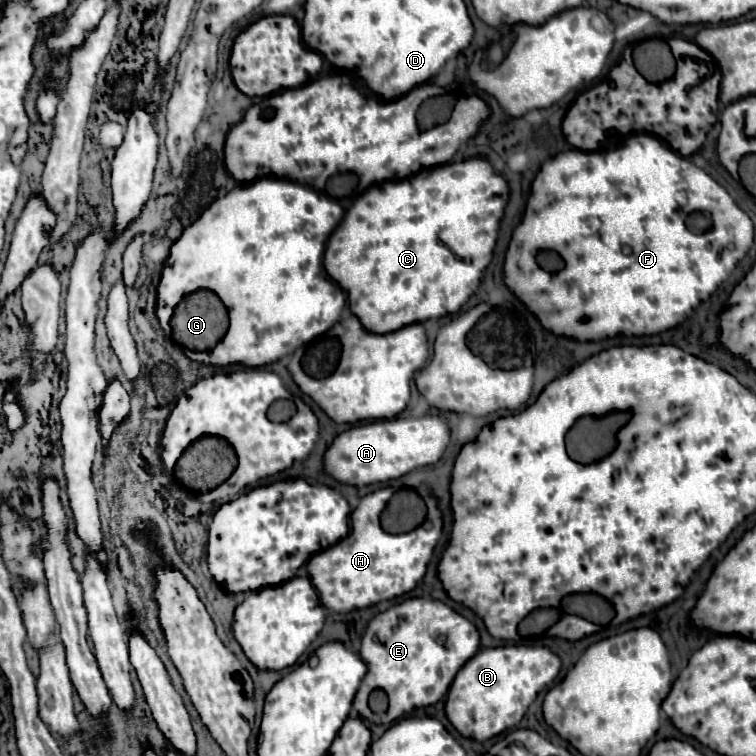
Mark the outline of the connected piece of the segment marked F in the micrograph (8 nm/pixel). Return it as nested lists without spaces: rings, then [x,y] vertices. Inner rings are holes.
[[[641,133],[641,135],[633,135],[623,147],[613,147],[607,151],[569,149],[563,153],[557,153],[555,157],[547,159],[541,165],[539,173],[531,183],[531,193],[527,199],[523,221],[513,231],[513,237],[505,255],[503,277],[511,293],[527,305],[527,309],[539,319],[539,323],[547,331],[553,331],[555,335],[571,337],[575,341],[599,341],[615,335],[655,335],[679,325],[701,301],[705,301],[729,277],[735,265],[745,257],[751,243],[753,243],[753,223],[735,205],[731,195],[719,183],[715,183],[703,169],[695,167],[689,158],[673,153],[667,145],[661,145],[661,141],[657,141],[653,135]],[[691,211],[707,213],[713,219],[713,229],[701,235],[691,233],[685,227],[685,217],[683,217]]]

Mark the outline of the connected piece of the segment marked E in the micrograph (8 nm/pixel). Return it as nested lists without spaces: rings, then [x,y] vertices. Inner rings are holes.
[[[413,597],[413,599],[405,599],[399,605],[393,605],[391,609],[373,617],[369,621],[369,625],[365,627],[363,637],[361,637],[359,655],[361,655],[363,663],[367,665],[367,675],[363,677],[361,687],[359,687],[355,701],[353,701],[355,713],[363,721],[371,721],[375,724],[391,724],[405,713],[411,713],[415,709],[437,703],[447,693],[457,671],[477,653],[477,647],[479,647],[479,633],[477,633],[475,625],[471,621],[467,621],[465,617],[461,617],[459,613],[455,613],[451,607],[443,605],[441,601]],[[375,689],[383,689],[389,697],[389,709],[385,712],[384,717],[383,715],[381,717],[373,715],[369,705],[367,705],[367,699]]]

